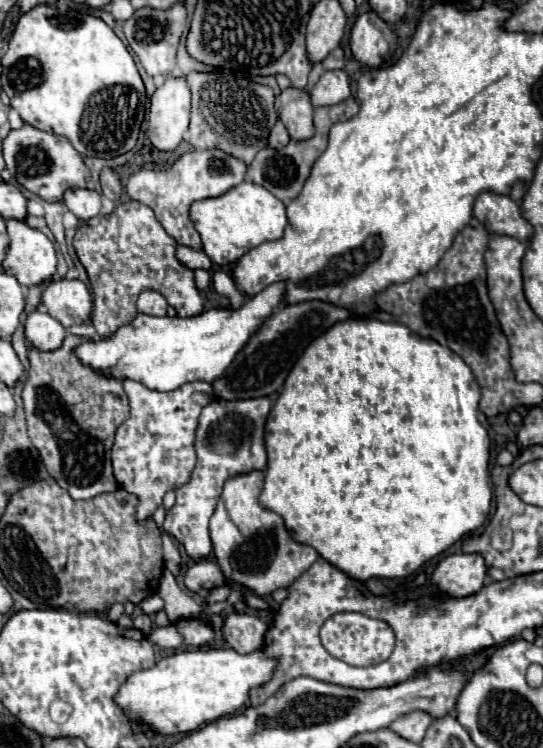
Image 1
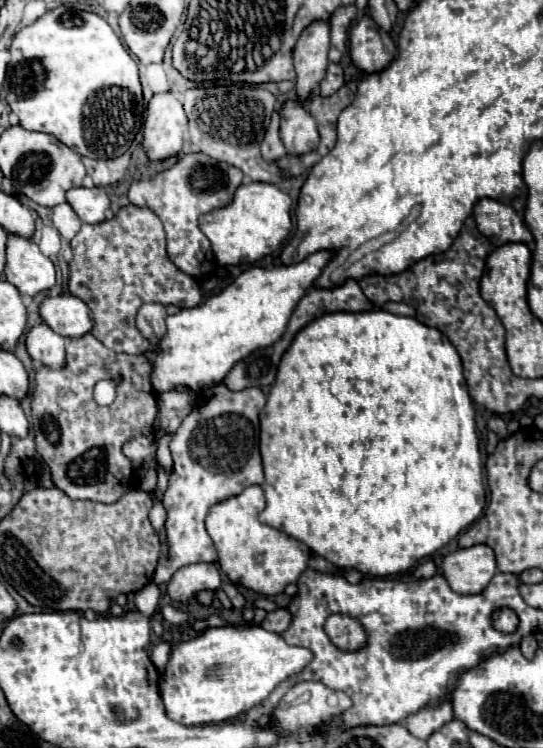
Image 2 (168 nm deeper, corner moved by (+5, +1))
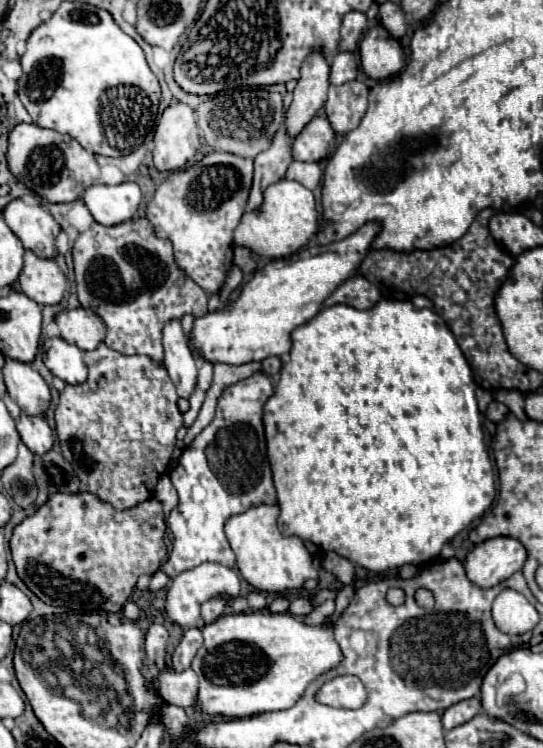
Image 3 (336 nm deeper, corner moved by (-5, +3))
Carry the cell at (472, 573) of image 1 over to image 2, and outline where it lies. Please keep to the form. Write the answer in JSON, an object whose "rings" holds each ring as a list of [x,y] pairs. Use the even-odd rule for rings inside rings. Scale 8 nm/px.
{"rings":[[[473,545],[457,549],[443,557],[441,573],[455,593],[481,593],[495,575],[497,563],[493,549],[487,545]]]}

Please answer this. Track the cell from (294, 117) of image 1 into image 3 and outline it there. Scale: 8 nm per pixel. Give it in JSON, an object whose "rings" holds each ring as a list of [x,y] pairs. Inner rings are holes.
{"rings":[[[313,117],[293,141],[295,161],[321,161],[335,151],[337,135],[325,117]]]}

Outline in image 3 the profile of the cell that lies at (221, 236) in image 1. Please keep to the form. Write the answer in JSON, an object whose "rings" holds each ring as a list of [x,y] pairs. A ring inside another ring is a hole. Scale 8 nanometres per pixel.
{"rings":[[[283,179],[279,181],[279,185],[271,185],[271,189],[263,193],[263,197],[263,209],[259,209],[259,213],[245,213],[235,229],[235,241],[251,245],[251,251],[255,255],[267,259],[287,257],[291,253],[297,253],[321,231],[321,215],[317,211],[315,195],[305,185]]]}

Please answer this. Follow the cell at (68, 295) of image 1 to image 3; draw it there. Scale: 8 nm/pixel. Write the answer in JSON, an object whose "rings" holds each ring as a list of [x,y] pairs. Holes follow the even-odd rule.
{"rings":[[[77,307],[73,311],[61,311],[55,321],[59,325],[61,339],[81,351],[93,351],[105,339],[103,319],[89,309]]]}

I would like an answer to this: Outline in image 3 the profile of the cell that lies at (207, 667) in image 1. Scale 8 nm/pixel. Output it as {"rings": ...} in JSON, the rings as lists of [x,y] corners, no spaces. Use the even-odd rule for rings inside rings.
{"rings":[[[325,553],[323,569],[331,571],[343,581],[343,589],[335,599],[337,609],[331,615],[329,625],[305,625],[302,617],[289,612],[271,613],[264,609],[223,615],[215,623],[201,629],[205,643],[197,651],[191,667],[195,673],[199,673],[199,707],[205,713],[251,717],[267,711],[289,709],[301,699],[313,679],[335,669],[343,661],[343,653],[333,635],[333,625],[353,595],[355,569],[351,561],[337,553]]]}

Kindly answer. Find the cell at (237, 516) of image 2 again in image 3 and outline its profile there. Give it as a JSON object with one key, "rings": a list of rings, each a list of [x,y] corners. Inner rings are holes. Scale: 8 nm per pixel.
{"rings":[[[259,505],[251,507],[249,511],[231,517],[225,523],[225,535],[231,543],[231,549],[235,551],[237,557],[237,567],[243,579],[253,585],[257,591],[269,591],[269,593],[283,593],[287,589],[301,589],[307,579],[317,579],[321,571],[321,555],[313,556],[307,547],[305,541],[299,537],[285,537],[277,529],[277,517],[279,517],[279,507],[277,505]]]}

